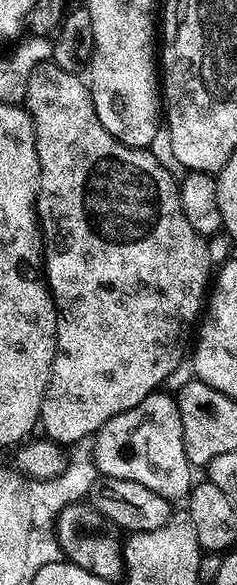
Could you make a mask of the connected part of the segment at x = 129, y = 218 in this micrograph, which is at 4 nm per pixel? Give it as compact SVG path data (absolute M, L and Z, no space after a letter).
M40 62L33 73L30 74L30 80L26 85L26 92L22 101L22 106L30 114L32 125L34 126L34 138L36 139L36 149L38 150L38 166L40 167L40 189L36 195L36 218L42 233L42 251L44 253L44 267L43 271L46 273L48 282L48 291L52 294L52 300L56 304L56 357L52 363L52 376L48 379L48 389L44 391L44 401L40 407L40 419L38 421L39 427L44 427L43 435L49 441L52 441L59 446L67 446L66 444L76 444L79 440L95 437L96 433L100 431L100 427L106 422L110 422L110 418L114 418L118 414L122 414L126 410L130 410L134 406L138 406L138 402L142 402L142 398L146 398L152 392L157 391L161 387L160 384L167 376L172 376L176 372L176 367L180 363L185 363L186 349L190 344L190 337L194 332L194 325L201 319L202 309L206 304L206 293L210 288L210 277L214 272L214 264L212 268L212 252L208 249L209 241L205 237L200 236L194 230L194 226L190 226L190 221L186 219L186 214L182 214L182 202L180 201L180 189L178 187L177 177L172 177L158 161L151 155L153 154L146 148L131 148L122 142L118 142L118 138L114 138L110 134L110 130L106 130L106 126L102 126L102 122L96 113L96 107L92 101L91 87L81 77L74 72L67 72L62 70L58 65L51 62Z

